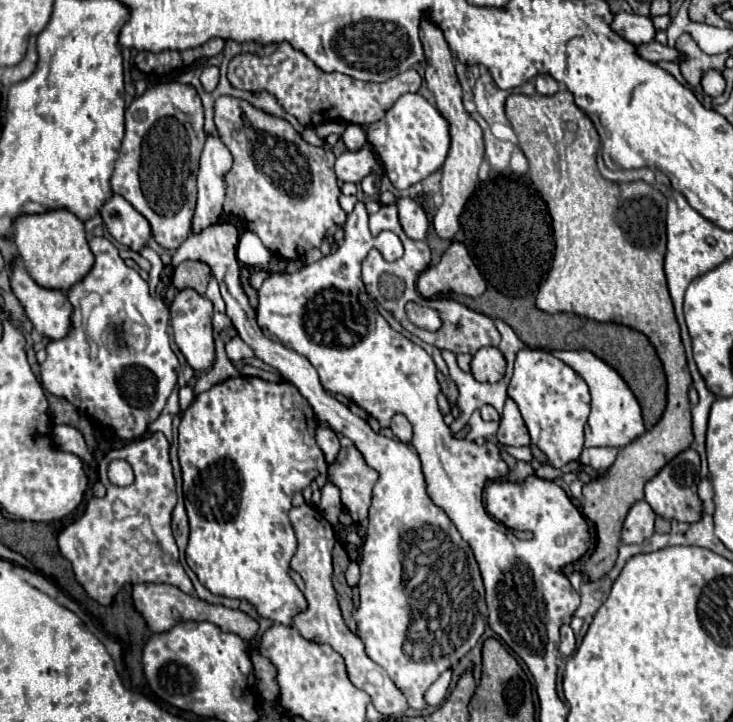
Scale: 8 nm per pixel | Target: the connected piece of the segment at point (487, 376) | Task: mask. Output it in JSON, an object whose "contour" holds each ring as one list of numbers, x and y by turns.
{"contour":[[484,347,472,359,472,375,478,381,498,383,506,375,506,361,498,347]]}

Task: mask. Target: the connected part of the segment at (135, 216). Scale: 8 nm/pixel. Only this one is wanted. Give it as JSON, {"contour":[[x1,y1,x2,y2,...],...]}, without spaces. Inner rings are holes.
{"contour":[[122,195,106,199,100,207,100,217,108,233,132,251,144,249,146,241,152,237,150,223]]}

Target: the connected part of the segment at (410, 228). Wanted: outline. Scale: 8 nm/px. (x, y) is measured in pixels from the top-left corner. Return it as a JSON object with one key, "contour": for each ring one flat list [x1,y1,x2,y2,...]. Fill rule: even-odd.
{"contour":[[400,197,398,201,398,215,400,215,400,225,404,233,414,239,414,241,424,241,428,233,428,217,424,209,408,197]]}

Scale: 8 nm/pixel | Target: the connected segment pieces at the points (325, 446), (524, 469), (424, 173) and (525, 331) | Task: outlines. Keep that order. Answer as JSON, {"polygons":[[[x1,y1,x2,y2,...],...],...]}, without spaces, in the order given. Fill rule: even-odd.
{"polygons":[[[318,427,318,431,316,431,316,441,318,441,320,449,324,451,328,463,332,463,334,457,336,457,336,453,340,451,340,441,338,441,336,433,332,433,330,429,322,429,322,427]],[[502,451,502,459,508,463,509,473,507,479,510,481,521,483,529,474,534,473,530,463,518,461,510,453,506,453,506,451]],[[404,93,384,119,362,125,368,143,374,147,386,177,396,189,408,189,410,185,426,179,438,171,448,157,450,149,450,129,442,113,430,105,420,93]],[[486,291,480,297,469,297,456,295,455,300,466,307,471,307,474,311,480,311,492,319,502,319,506,321,516,335,530,347,530,349,588,349,602,361,606,361,610,367,614,367,632,393,636,395,640,407,642,407,642,417,646,429,652,429,658,419,662,417,666,409,666,375,662,369,662,363,648,341,648,337,636,329,630,329,626,325,616,325,616,323,598,323,574,313,544,313,536,309,534,305,534,293,520,293,520,295,504,295,502,291]]]}

